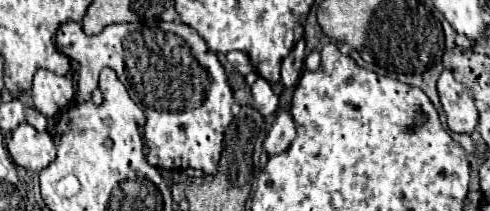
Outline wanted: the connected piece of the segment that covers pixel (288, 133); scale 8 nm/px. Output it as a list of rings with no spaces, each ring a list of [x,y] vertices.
[[[287,106],[283,112],[277,114],[277,118],[275,118],[265,142],[263,142],[263,148],[267,150],[269,156],[285,152],[289,148],[289,144],[293,142],[293,138],[295,138],[295,124],[293,124],[289,108],[291,106]]]

